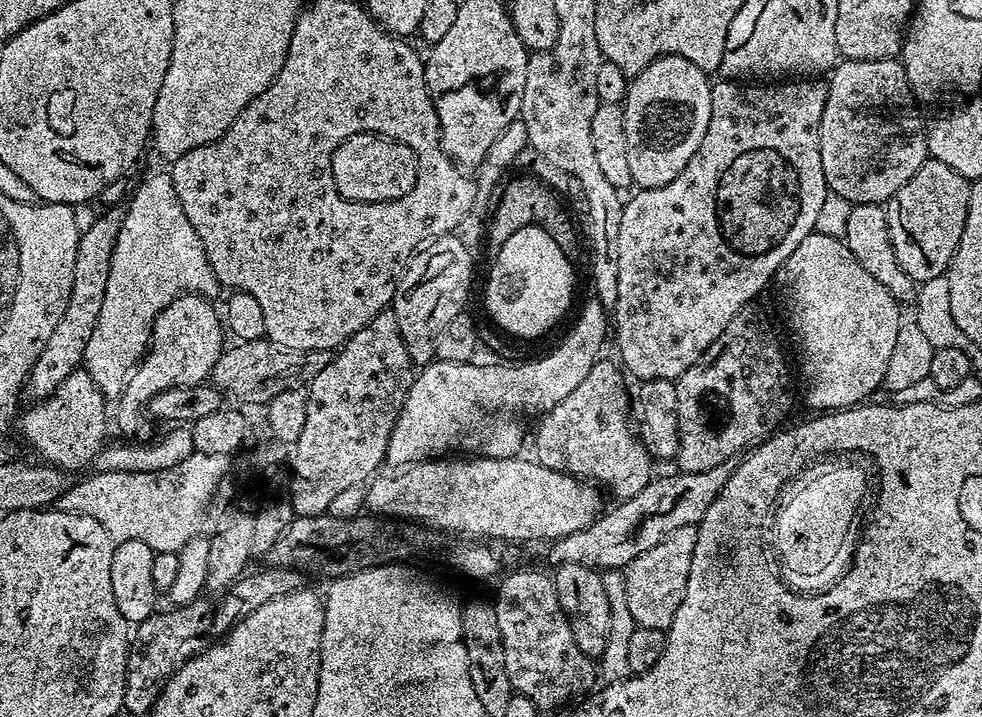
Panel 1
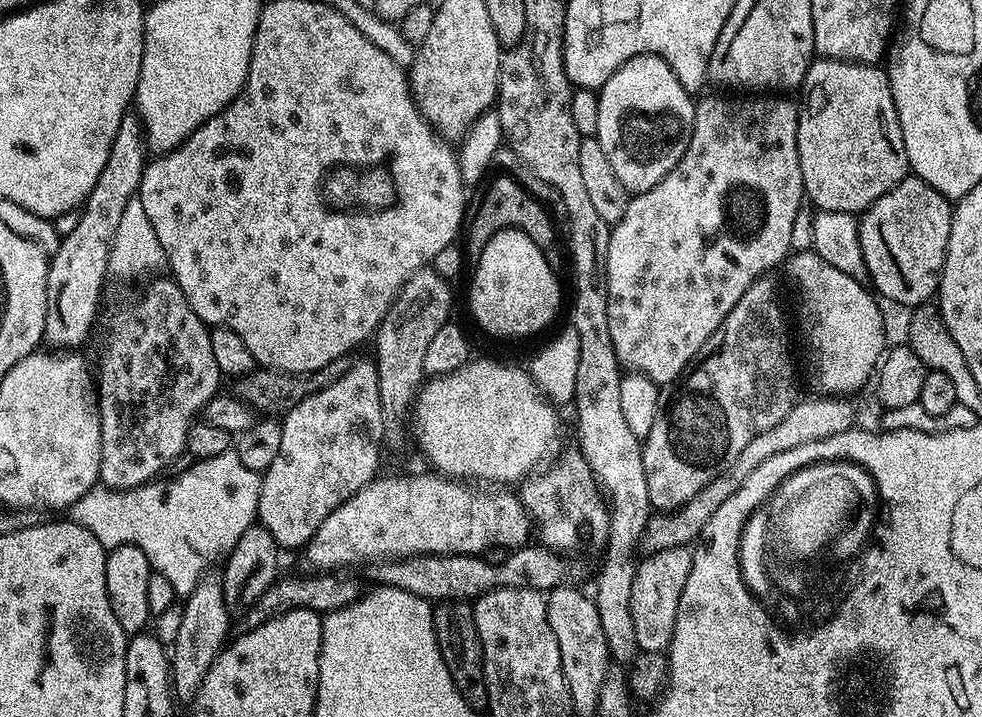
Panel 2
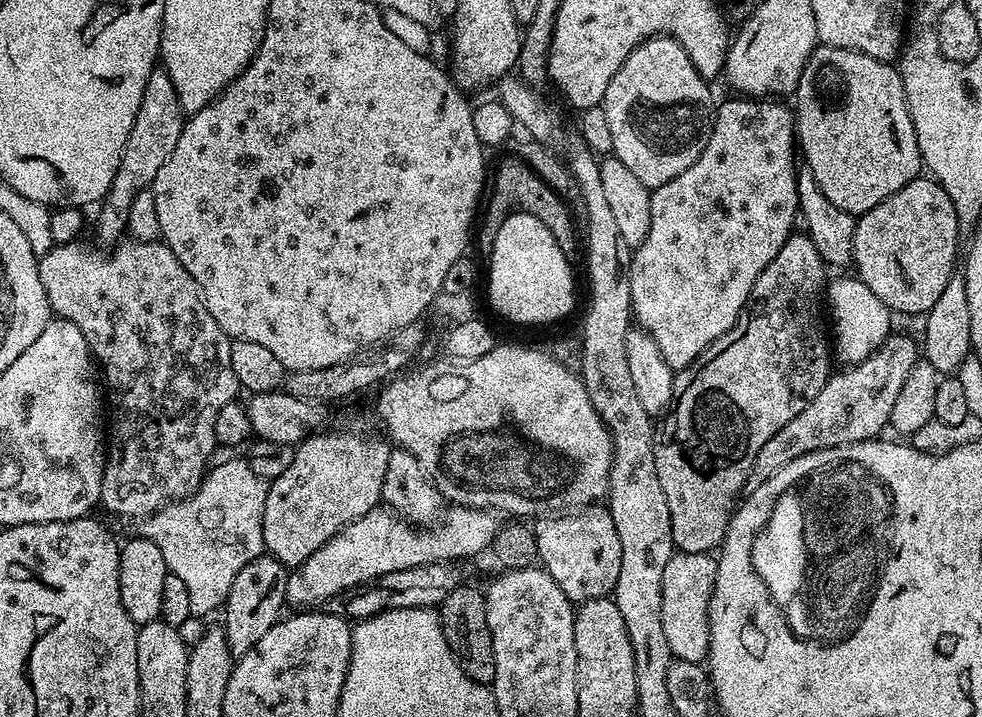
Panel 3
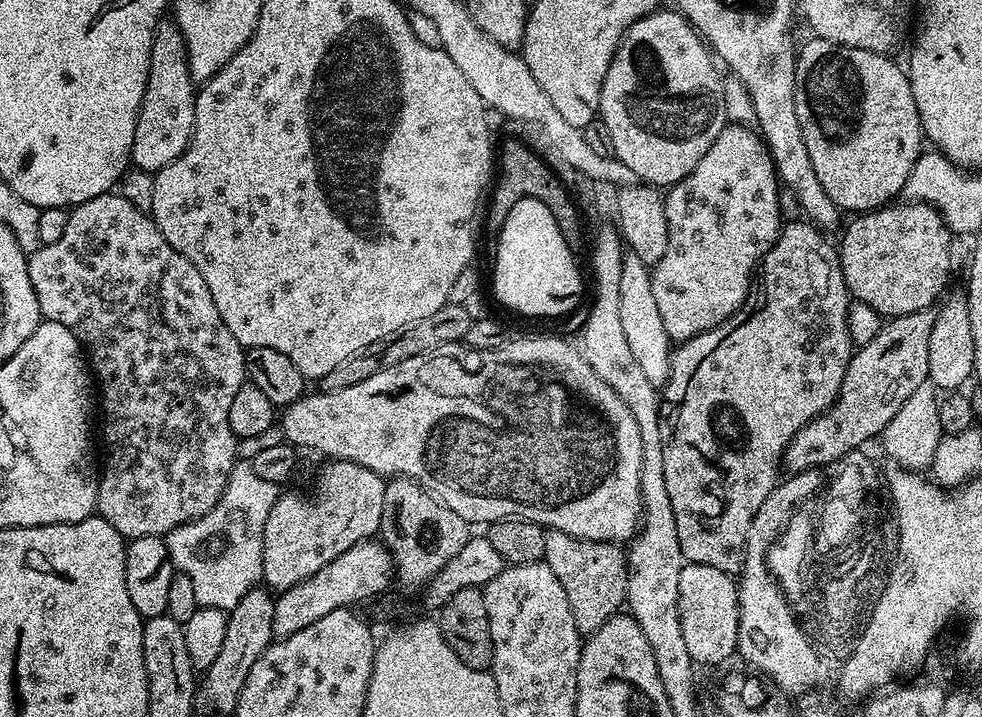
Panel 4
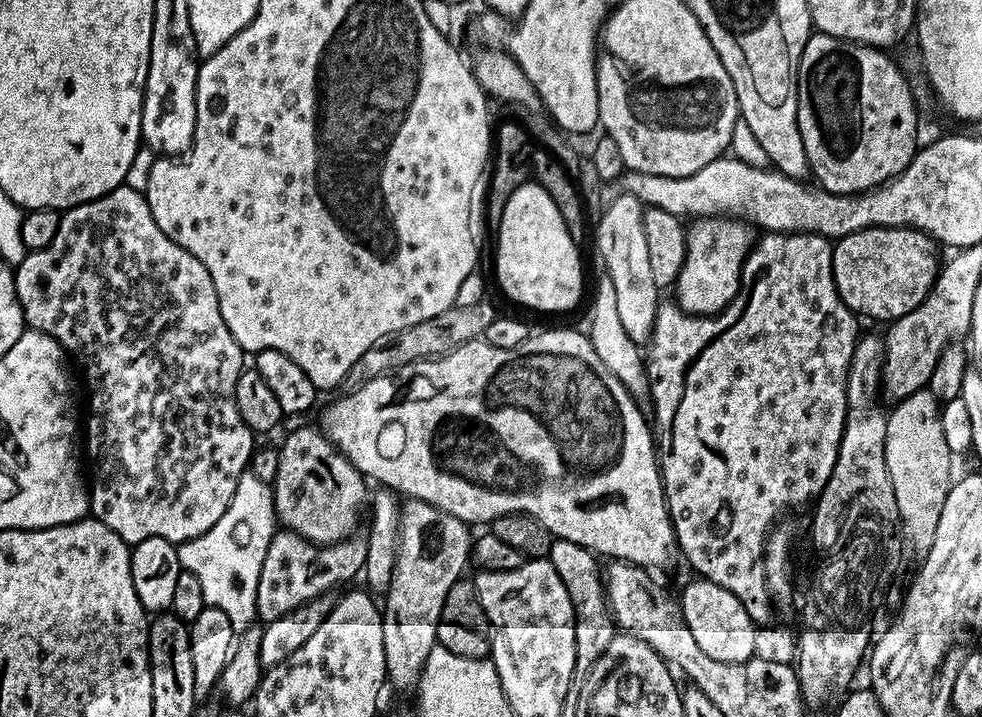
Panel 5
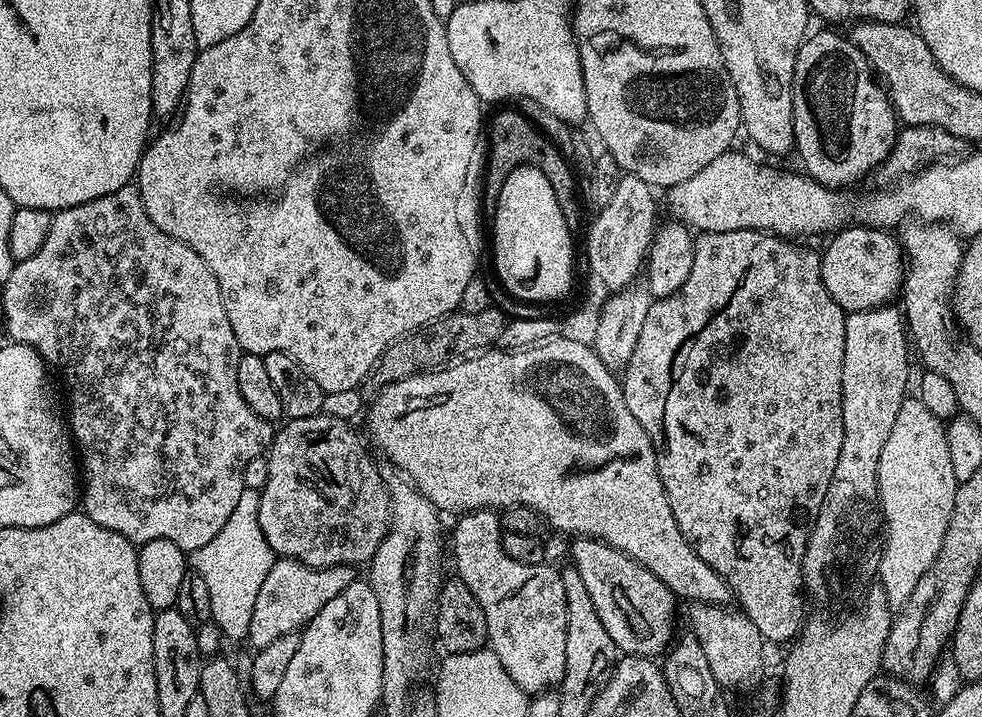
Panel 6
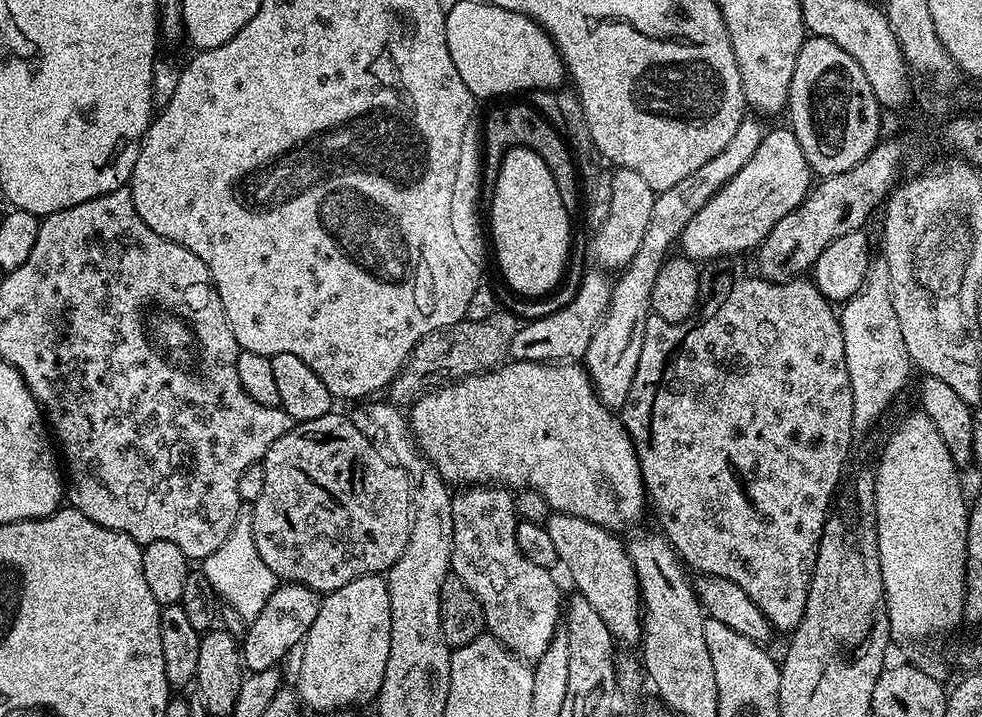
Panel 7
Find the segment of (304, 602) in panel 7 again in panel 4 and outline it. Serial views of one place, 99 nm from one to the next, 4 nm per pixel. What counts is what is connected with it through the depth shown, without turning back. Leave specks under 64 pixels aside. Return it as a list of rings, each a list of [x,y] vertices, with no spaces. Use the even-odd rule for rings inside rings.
[[[328,460],[325,465],[316,478],[312,500],[300,492],[281,491],[280,497],[274,502],[274,510],[270,510],[270,518],[266,518],[266,534],[262,546],[262,580],[273,593],[279,594],[306,582],[306,578],[318,574],[318,570],[334,562],[338,554],[346,554],[346,550],[373,539],[380,531],[382,502],[387,488],[385,477],[349,460]]]

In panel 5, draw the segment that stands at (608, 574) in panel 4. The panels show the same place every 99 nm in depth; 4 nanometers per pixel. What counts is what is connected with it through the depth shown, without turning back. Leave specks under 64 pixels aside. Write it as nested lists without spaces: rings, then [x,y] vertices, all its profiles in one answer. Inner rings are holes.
[[[553,539],[552,548],[546,557],[558,570],[558,578],[562,578],[562,586],[566,586],[566,594],[570,594],[570,602],[574,606],[574,654],[576,655],[576,671],[587,674],[606,654],[606,646],[616,635],[618,629],[608,608],[608,597],[604,595],[604,578],[602,564],[595,552],[586,550],[574,542]]]

